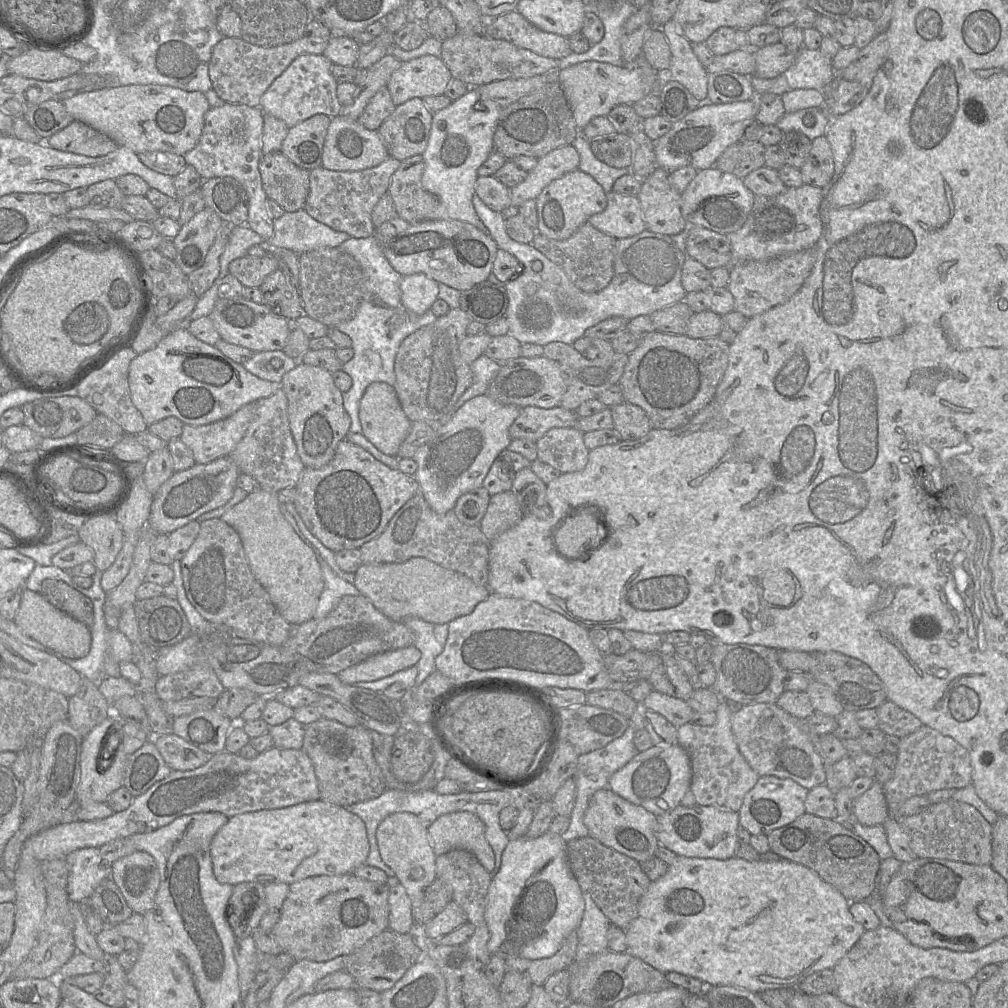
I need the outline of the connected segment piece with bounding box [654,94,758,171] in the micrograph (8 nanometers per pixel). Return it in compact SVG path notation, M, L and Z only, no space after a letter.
M758 97L749 100L713 104L708 99L683 119L673 123L669 132L654 141L657 167L673 171L692 166L698 171L713 167L718 157L730 146L739 142L747 126L758 111Z

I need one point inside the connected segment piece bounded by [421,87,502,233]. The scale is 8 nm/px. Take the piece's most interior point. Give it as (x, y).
(461, 137)

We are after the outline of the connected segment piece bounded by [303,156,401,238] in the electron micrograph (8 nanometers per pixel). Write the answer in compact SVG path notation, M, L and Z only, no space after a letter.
M389 156L381 164L358 171L335 171L322 166L309 171L309 195L304 210L315 220L350 237L367 238L376 232L372 211L379 199L388 192L393 173L401 161Z

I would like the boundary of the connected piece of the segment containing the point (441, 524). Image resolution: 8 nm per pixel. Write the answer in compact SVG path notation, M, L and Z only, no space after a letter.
M419 490L392 517L385 530L360 547L362 564L402 563L412 558L425 558L444 568L459 572L472 579L477 584L487 586L489 578L489 545L490 541L482 532L480 526L471 526L461 522L454 510L439 514L425 500Z

